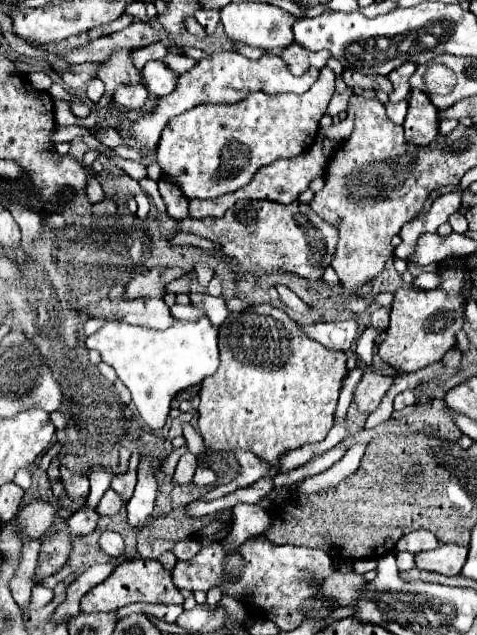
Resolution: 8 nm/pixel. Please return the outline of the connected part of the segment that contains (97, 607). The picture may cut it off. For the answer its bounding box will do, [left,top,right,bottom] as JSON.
[81,559,183,613]

